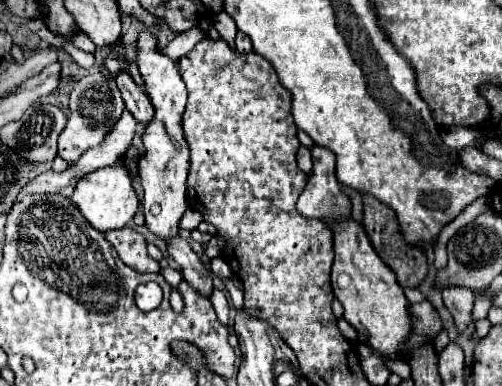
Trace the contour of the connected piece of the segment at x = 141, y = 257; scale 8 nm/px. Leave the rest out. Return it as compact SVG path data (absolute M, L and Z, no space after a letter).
M121 227L115 231L107 231L105 239L117 249L121 261L133 269L137 269L139 273L157 273L161 267L155 259L151 259L147 255L147 241L145 237L135 231L133 227Z

